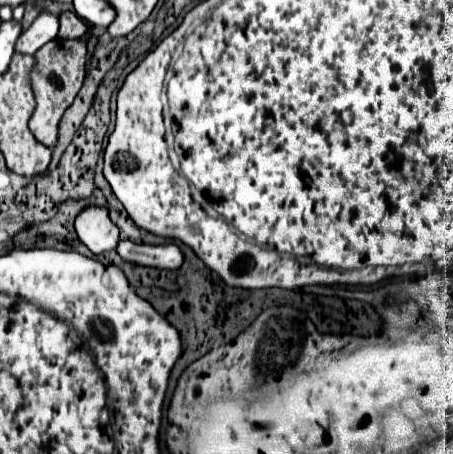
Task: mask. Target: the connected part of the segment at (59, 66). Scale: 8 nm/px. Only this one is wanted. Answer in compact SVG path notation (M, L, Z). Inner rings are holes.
M81 38L77 40L51 40L45 46L41 46L35 54L35 68L31 68L31 88L35 96L35 110L29 118L29 130L37 140L41 140L45 146L53 146L57 142L57 124L63 116L63 112L71 106L73 98L77 96L79 88L83 86L85 78L85 64L87 64L87 46Z

